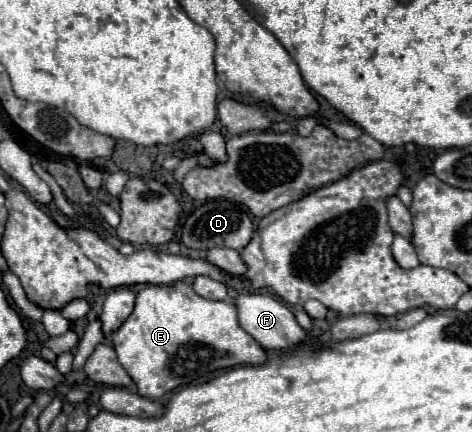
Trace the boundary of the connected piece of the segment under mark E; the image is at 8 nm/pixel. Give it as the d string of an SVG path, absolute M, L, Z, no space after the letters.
M186 282L146 286L138 292L134 310L136 316L132 312L110 338L118 362L134 380L138 394L146 398L162 398L206 372L236 364L256 366L266 360L260 344L238 326L234 304L204 300Z

